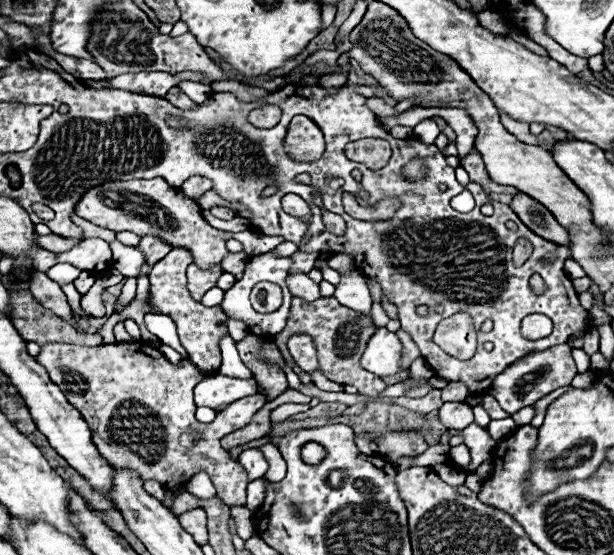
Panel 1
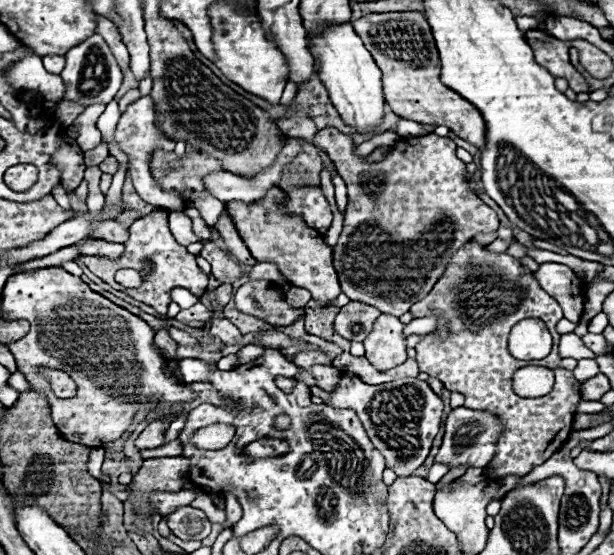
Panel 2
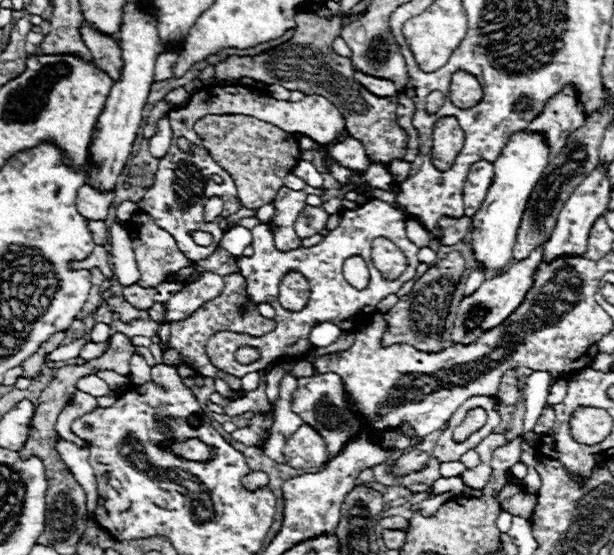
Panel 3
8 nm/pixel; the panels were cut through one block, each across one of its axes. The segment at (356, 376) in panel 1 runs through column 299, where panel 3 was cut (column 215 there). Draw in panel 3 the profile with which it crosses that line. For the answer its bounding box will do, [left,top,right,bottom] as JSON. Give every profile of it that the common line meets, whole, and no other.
[170,274,274,378]

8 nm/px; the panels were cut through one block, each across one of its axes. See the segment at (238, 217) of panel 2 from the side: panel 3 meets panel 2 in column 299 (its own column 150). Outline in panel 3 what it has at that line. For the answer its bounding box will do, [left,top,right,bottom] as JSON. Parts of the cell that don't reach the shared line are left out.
[128,210,192,288]

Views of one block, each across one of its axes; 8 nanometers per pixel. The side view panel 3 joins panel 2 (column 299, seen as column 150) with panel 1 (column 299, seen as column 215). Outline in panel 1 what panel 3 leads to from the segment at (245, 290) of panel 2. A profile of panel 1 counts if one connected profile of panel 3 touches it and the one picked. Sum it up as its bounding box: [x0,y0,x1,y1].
[286,274,320,302]

